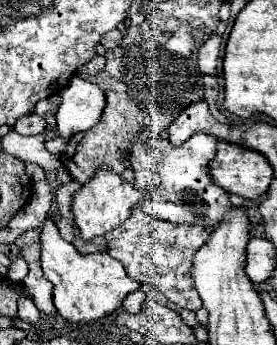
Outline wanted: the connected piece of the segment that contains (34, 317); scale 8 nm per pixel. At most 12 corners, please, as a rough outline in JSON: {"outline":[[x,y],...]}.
{"outline":[[30,296],[18,300],[16,318],[38,324],[40,312]]}

